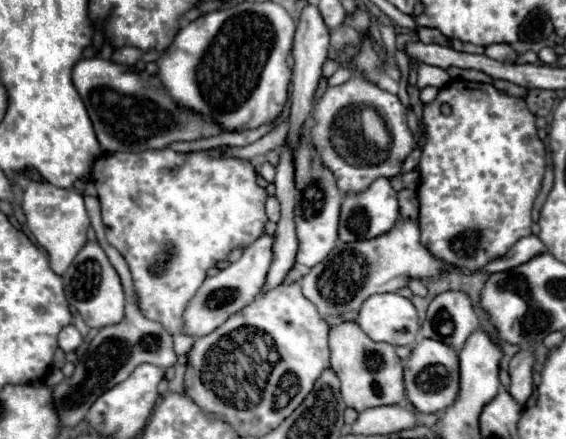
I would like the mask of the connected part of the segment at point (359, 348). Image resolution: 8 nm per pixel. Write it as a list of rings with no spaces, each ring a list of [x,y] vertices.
[[[344,322],[330,330],[330,352],[332,368],[340,378],[340,392],[346,406],[362,412],[374,406],[400,404],[404,400],[402,362],[396,356],[394,346],[370,340],[356,322]]]

